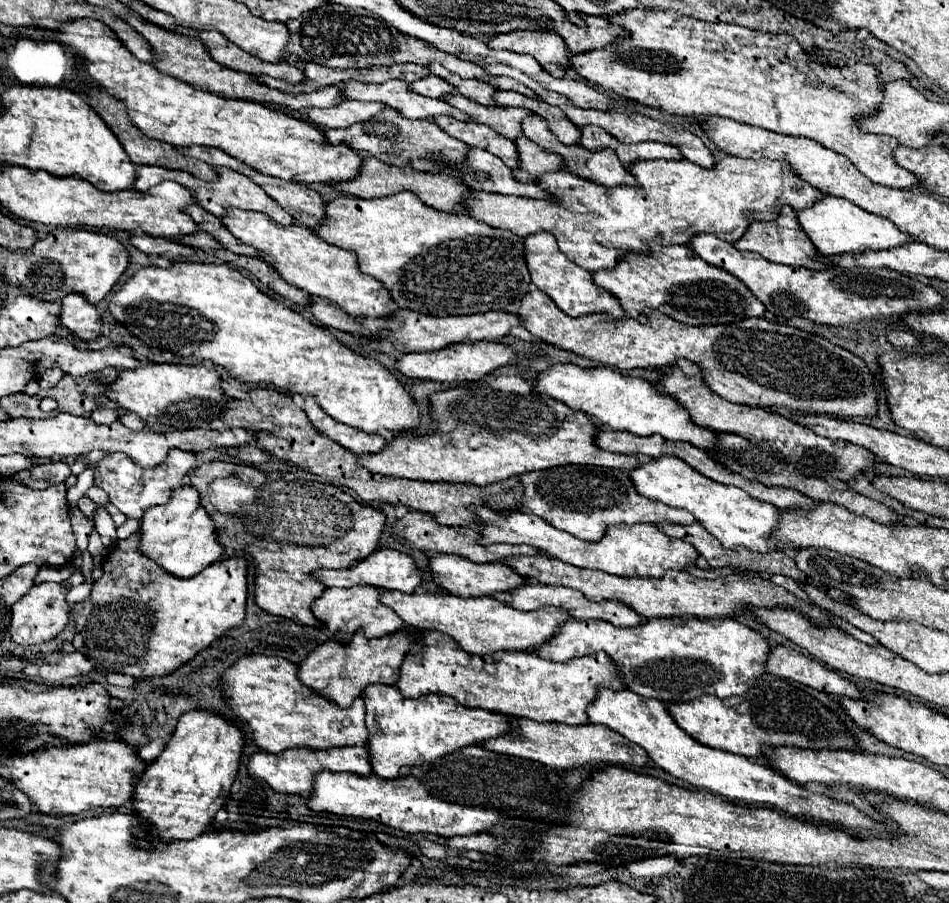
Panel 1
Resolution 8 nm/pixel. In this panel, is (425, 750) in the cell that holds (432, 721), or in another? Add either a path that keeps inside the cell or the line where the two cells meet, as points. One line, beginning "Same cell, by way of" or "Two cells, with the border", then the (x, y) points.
Same cell, by way of (428, 736)

